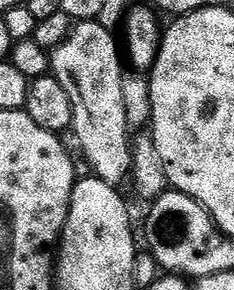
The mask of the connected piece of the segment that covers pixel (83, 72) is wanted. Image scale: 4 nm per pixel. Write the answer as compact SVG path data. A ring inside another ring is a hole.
M80 18L72 24L67 36L51 49L50 72L62 82L70 94L71 131L88 159L97 180L120 186L132 171L132 146L126 104L122 98L122 82L126 71L120 65L120 48L109 29L96 18Z

